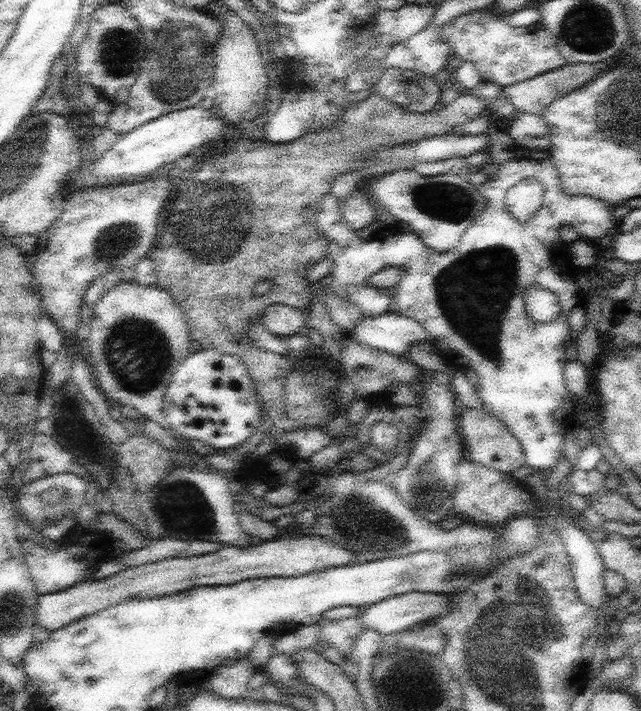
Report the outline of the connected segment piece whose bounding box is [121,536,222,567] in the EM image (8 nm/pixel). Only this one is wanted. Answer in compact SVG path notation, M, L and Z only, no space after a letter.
M168 536L151 540L150 544L141 549L125 552L121 560L128 567L144 566L151 562L158 562L164 558L190 558L199 557L217 551L222 544L210 542L209 540L186 540L181 538L170 538Z

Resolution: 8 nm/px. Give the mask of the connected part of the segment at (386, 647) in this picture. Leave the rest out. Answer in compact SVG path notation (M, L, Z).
M431 625L418 630L418 632L409 629L400 633L382 636L378 655L390 650L396 650L396 648L416 648L416 650L424 650L424 652L430 652L430 654L438 656L446 647L444 643L446 643L446 638L444 638L442 630L438 625Z

